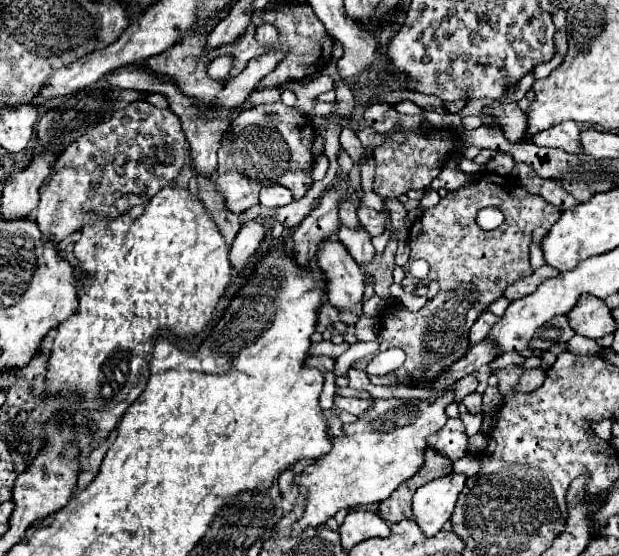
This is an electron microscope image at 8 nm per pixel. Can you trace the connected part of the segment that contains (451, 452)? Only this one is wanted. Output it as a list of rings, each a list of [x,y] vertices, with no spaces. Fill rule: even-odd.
[[[447,420],[447,424],[431,436],[431,448],[437,452],[443,452],[451,460],[457,460],[467,454],[467,436],[465,436],[465,426],[463,422],[457,420]]]

